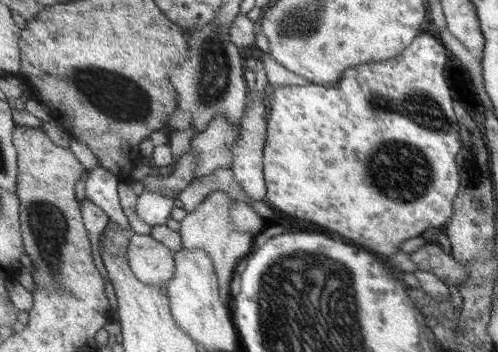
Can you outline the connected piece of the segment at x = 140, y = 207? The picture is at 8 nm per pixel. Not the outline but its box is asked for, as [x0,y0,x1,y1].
[135,191,178,226]

